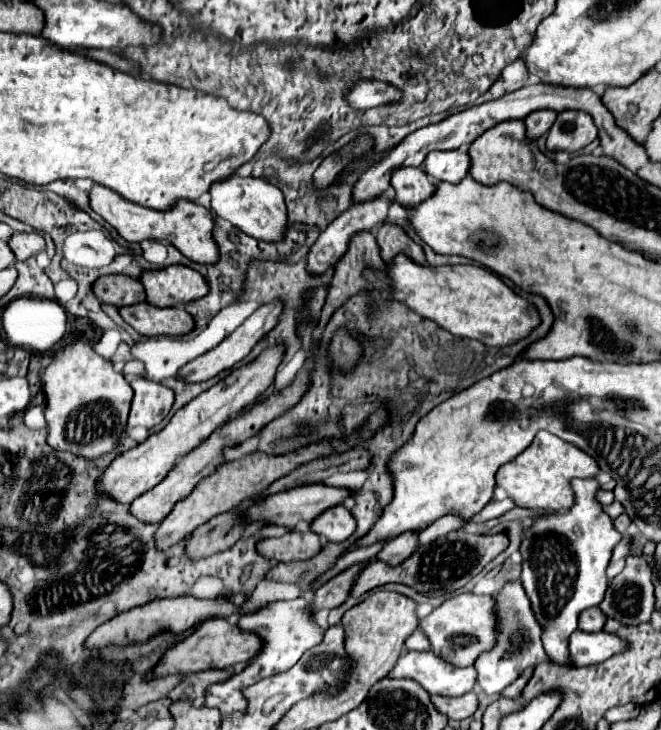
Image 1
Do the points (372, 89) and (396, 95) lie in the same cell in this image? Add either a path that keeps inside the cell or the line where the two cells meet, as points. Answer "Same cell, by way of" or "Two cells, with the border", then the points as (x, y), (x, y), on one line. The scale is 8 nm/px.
Same cell, by way of (370, 98)

